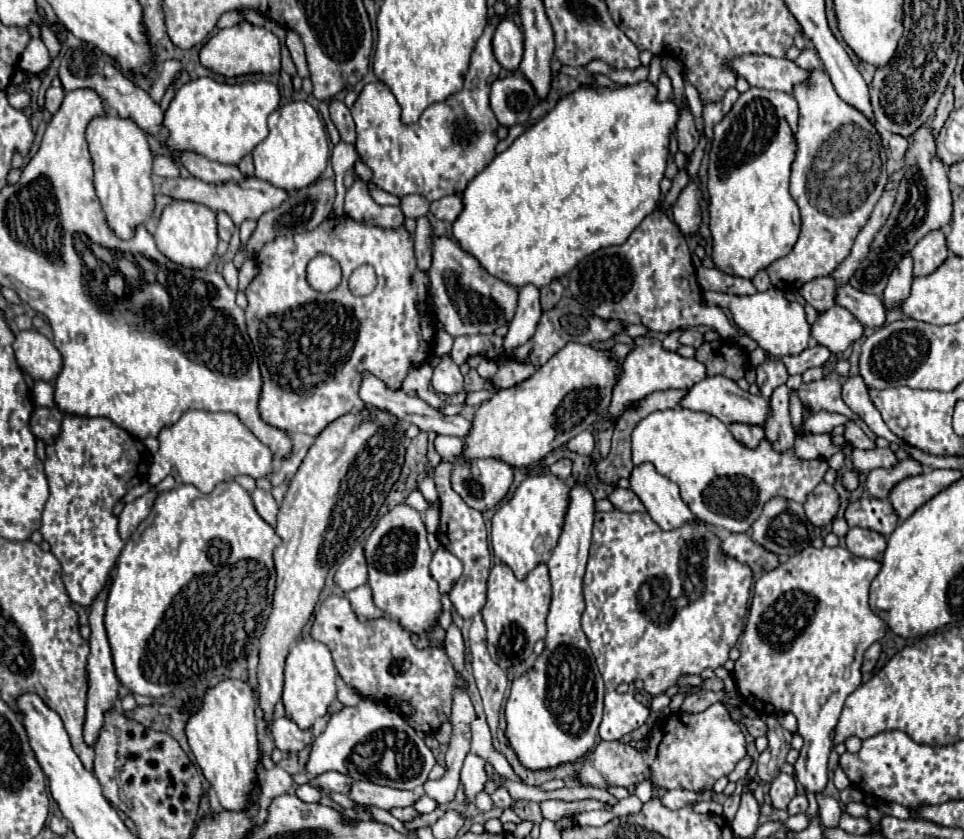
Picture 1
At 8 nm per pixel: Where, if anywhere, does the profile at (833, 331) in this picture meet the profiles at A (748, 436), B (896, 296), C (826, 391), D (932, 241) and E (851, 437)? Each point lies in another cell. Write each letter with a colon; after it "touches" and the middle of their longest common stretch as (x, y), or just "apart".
A: apart
B: apart
C: apart
D: apart
E: apart

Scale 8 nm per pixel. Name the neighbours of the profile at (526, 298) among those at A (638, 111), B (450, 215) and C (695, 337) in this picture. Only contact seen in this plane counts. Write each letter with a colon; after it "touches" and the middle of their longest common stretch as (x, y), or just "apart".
A: touches (528, 284)
B: apart
C: apart

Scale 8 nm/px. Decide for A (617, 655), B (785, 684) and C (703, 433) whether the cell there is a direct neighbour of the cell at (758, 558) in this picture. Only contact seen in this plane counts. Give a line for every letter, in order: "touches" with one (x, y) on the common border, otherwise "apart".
A: touches (734, 558)
B: touches (769, 570)
C: touches (737, 532)

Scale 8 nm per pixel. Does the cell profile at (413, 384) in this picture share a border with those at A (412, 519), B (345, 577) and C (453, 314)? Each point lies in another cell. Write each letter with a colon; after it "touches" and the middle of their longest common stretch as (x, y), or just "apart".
A: apart
B: apart
C: apart

